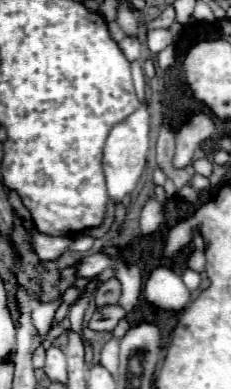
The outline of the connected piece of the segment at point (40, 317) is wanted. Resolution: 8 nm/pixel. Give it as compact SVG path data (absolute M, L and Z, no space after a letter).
M61 297L53 303L39 303L33 307L33 323L37 327L37 331L43 335L43 339L47 337L47 333L51 331L51 321L53 321L53 313L59 307Z

